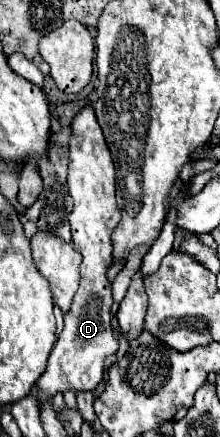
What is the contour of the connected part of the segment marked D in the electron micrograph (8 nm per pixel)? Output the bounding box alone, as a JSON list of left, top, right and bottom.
[33,102,121,400]

